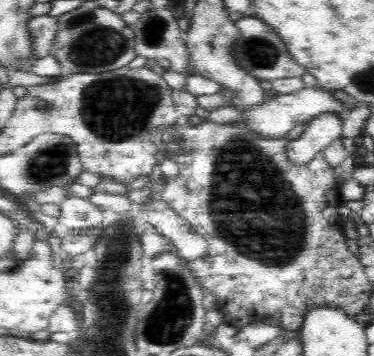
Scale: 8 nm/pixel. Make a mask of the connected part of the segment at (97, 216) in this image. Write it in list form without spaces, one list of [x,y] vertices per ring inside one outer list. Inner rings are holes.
[[[66,197],[59,206],[58,235],[60,237],[68,232],[88,232],[100,228],[103,223],[103,211],[90,204],[89,199]]]

